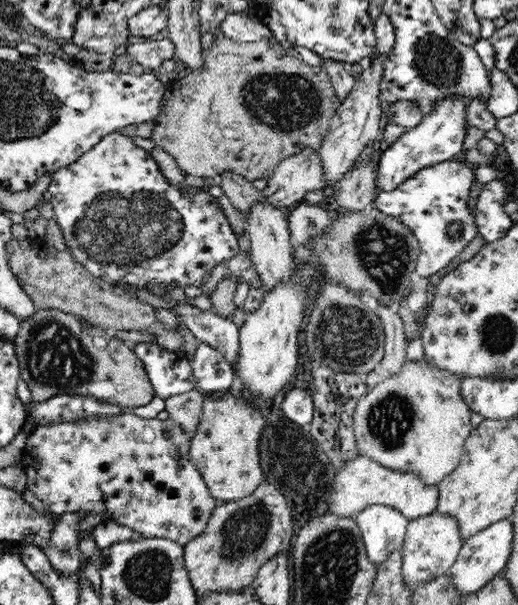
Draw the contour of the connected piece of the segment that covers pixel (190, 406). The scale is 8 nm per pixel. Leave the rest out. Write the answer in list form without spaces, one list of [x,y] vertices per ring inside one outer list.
[[[190,390],[178,395],[171,395],[167,402],[170,418],[183,428],[185,433],[196,431],[198,422],[202,417],[203,403],[202,392]]]

